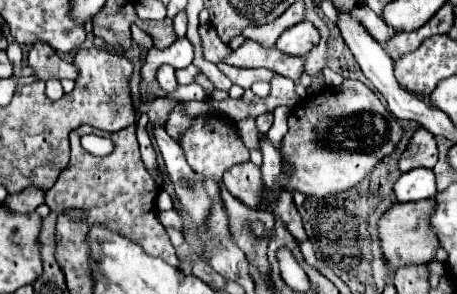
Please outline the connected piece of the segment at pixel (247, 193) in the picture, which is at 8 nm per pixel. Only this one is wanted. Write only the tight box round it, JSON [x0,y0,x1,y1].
[222,161,308,245]

